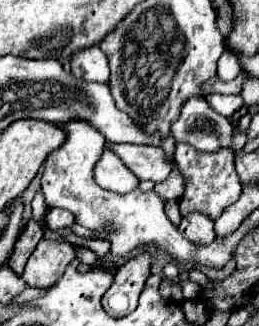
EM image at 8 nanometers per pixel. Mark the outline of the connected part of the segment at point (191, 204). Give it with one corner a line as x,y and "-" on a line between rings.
177,144
175,164
185,178
185,192
179,198
179,210
183,216
191,212
201,212
211,220
217,220
229,204
235,204
241,196
241,182
235,172
235,152
219,150
215,154
201,154
187,144

